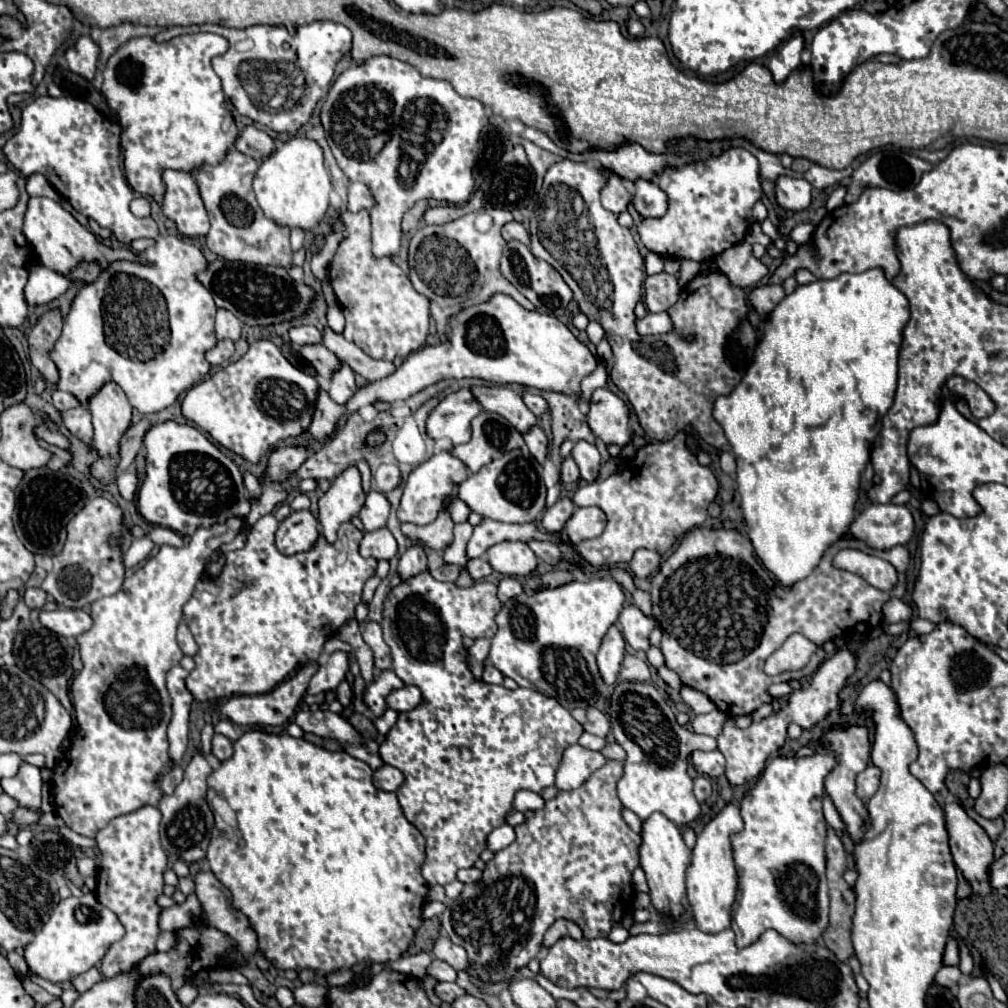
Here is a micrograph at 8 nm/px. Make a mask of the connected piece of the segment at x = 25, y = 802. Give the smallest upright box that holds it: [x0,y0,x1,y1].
[1,760,41,810]

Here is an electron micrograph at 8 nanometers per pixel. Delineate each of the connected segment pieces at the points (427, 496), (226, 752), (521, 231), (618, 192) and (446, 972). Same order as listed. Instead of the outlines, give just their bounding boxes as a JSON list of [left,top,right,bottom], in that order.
[[397,452,467,524],[211,734,233,760],[501,222,529,244],[601,174,631,214],[427,960,457,982]]

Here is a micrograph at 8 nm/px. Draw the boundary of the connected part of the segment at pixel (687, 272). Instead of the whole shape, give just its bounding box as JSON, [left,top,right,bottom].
[679,260,701,286]

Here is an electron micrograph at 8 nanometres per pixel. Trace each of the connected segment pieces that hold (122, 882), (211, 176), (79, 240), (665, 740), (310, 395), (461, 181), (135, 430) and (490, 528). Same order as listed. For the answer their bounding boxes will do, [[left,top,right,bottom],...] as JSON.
[[95,804,167,978],[191,148,293,268],[23,196,139,272],[609,680,717,826],[181,340,319,462],[321,56,487,256],[119,420,149,472],[467,518,555,558]]

